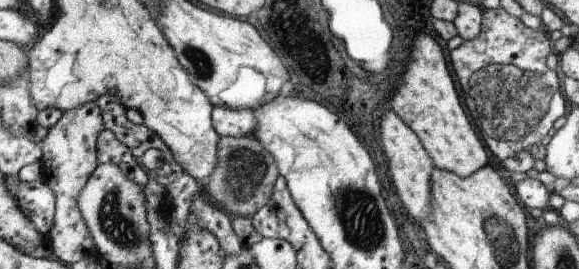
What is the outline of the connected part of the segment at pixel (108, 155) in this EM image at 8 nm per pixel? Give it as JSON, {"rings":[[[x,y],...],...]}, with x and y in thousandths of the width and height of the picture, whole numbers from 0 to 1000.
{"rings":[[[180,480],[169,513],[169,606],[192,602],[216,636],[216,651],[250,695],[256,677],[254,639],[230,584],[226,558],[199,509],[192,483]]]}

